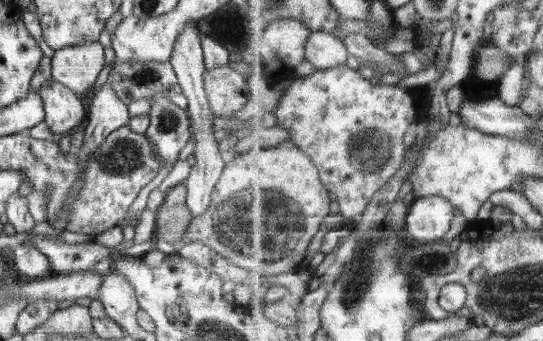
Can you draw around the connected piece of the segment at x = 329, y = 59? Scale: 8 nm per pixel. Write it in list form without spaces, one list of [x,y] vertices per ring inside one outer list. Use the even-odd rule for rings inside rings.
[[[314,31],[310,37],[308,59],[315,62],[318,68],[334,68],[348,64],[351,50],[348,43],[328,31]]]

